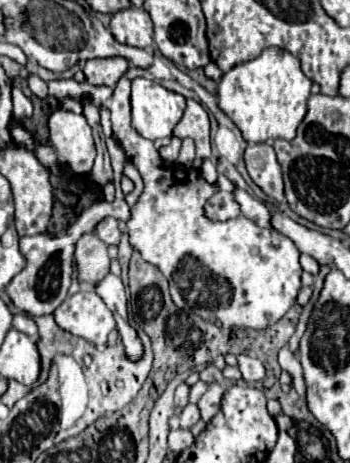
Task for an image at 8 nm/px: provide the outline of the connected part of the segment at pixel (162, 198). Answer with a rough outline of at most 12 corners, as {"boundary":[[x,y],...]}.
{"boundary":[[131,126],[113,134],[145,182],[131,246],[177,308],[263,330],[295,304],[297,246],[249,218],[205,218],[217,192],[181,182]]}

